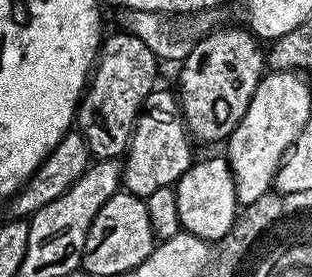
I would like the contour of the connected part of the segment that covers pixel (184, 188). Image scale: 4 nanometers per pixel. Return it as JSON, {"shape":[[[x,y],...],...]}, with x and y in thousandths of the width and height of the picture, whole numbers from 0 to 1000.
{"shape":[[[721,563],[673,567],[663,581],[625,578],[571,664],[554,671],[564,704],[564,762],[577,762],[577,805],[593,838],[641,863],[696,877],[750,816],[750,787],[769,765],[750,635]]]}

